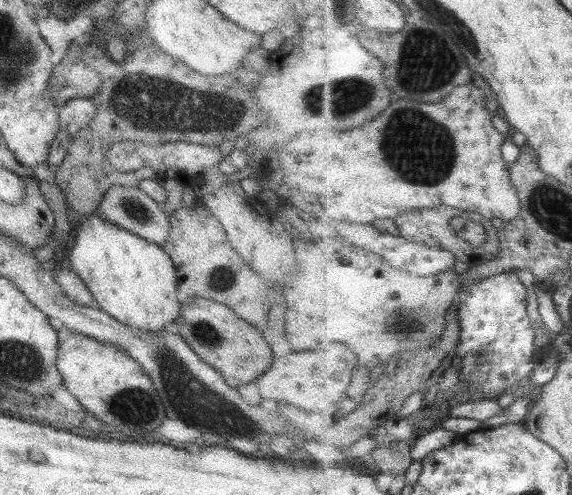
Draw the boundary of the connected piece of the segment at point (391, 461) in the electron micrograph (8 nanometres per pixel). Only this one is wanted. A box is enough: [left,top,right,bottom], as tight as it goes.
[372,439,414,476]

